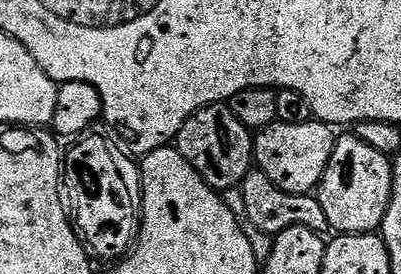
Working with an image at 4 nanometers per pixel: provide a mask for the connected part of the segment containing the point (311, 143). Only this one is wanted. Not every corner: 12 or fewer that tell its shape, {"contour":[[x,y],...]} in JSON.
{"contour":[[314,118],[254,137],[253,160],[277,186],[318,189],[337,132]]}

